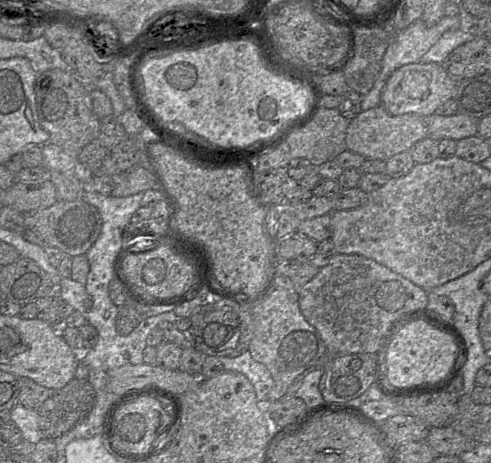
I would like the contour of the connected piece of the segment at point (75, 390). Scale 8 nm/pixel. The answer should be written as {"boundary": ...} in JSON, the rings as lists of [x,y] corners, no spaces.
{"boundary":[[[83,374],[55,390],[37,409],[43,438],[56,439],[82,422],[95,404],[96,392]]]}

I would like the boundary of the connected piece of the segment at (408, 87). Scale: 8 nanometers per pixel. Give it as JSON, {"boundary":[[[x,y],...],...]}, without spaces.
{"boundary":[[[411,63],[395,70],[388,78],[382,92],[381,106],[391,115],[415,114],[428,118],[446,101],[453,99],[456,93],[457,81],[453,79],[444,64]]]}

